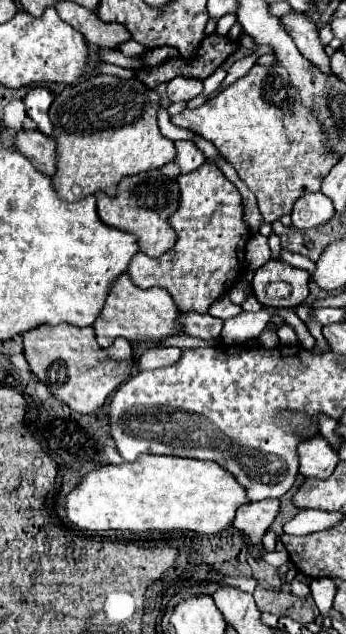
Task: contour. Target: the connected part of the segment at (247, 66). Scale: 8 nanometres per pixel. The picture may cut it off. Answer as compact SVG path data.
M267 45L259 46L257 49L249 56L246 56L238 61L236 61L230 69L228 69L228 75L224 77L224 81L220 83L220 87L214 91L214 93L210 93L208 95L208 99L212 99L220 89L224 89L224 87L228 87L228 85L232 85L236 79L240 79L240 77L244 77L248 71L250 71L251 67L256 63L258 57L272 53L272 48Z

